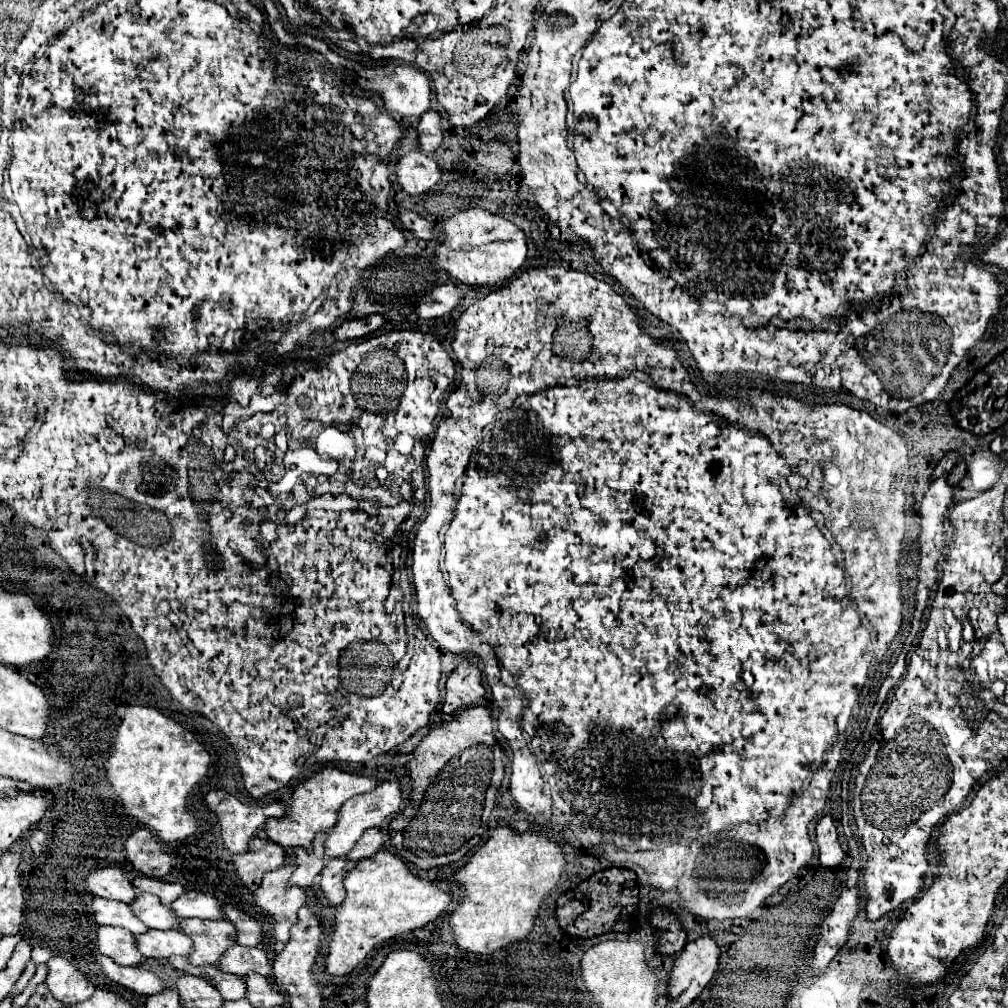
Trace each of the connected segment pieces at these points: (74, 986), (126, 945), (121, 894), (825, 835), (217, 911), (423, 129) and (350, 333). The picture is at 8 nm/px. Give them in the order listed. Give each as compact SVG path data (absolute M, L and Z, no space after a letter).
M54 956L46 962L46 968L48 974L44 984L48 986L50 994L62 1004L76 1004L94 994L94 986L90 984L90 980L82 972L78 972L66 958Z
M96 926L96 952L110 956L120 966L138 966L144 956L134 946L134 934L112 926Z
M100 868L88 872L84 876L84 886L94 896L120 902L132 902L138 894L132 890L130 878L118 868Z
M824 816L816 824L816 844L818 844L818 864L822 868L834 868L842 862L844 852L838 842L836 826L830 816Z
M184 892L180 898L176 898L174 902L170 902L168 906L178 918L224 918L222 912L222 904L204 892Z
M436 110L424 112L418 122L418 146L424 152L434 152L442 144L442 128L440 128L440 114Z
M372 314L372 316L366 316L366 318L352 318L352 320L346 320L344 324L340 324L334 330L334 338L336 340L364 338L364 336L376 332L382 326L384 326L384 318L380 314Z

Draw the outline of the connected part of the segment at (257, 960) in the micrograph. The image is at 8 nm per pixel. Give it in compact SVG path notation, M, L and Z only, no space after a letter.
M230 946L218 962L218 968L226 974L244 976L246 972L254 970L262 976L270 976L272 966L268 962L268 954L262 948L248 948L248 946Z

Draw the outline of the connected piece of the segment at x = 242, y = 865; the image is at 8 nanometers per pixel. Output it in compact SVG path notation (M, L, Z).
M254 838L250 840L248 852L232 856L232 864L240 882L254 892L256 886L260 886L262 876L282 866L284 858L286 852L280 850L280 846L274 846L274 842L268 842L268 838Z

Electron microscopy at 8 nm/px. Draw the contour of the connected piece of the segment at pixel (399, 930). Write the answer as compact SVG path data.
M386 850L360 860L344 880L346 898L334 918L334 934L328 946L326 972L330 976L346 976L358 962L380 942L398 938L436 920L450 904L450 896L432 882L412 876L408 866Z

